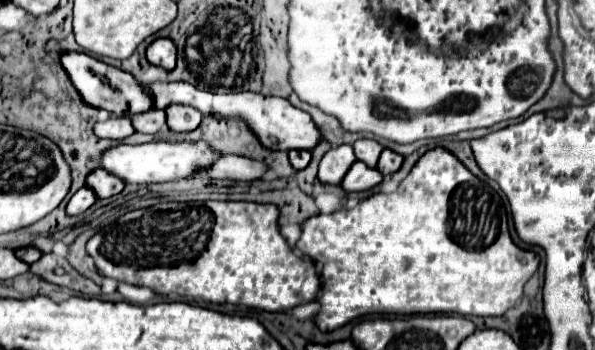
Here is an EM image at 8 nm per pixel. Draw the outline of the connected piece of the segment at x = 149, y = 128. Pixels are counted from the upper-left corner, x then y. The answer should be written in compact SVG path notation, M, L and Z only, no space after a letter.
M150 109L148 113L138 113L130 119L140 133L160 133L166 125L166 113L162 109Z

